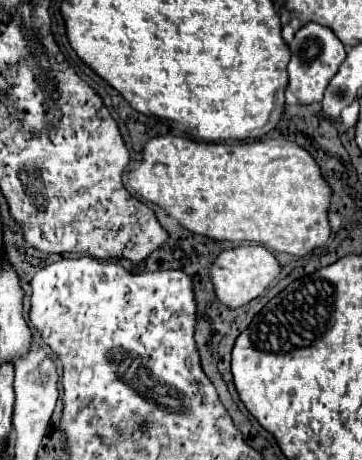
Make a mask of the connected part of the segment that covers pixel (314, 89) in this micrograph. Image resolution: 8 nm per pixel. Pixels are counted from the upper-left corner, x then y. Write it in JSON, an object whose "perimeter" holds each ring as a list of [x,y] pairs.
{"perimeter":[[[307,23],[303,29],[299,29],[289,43],[291,49],[291,61],[287,65],[289,71],[289,91],[299,99],[301,105],[311,105],[319,103],[323,99],[323,93],[331,81],[331,77],[337,73],[339,65],[345,59],[345,47],[337,37],[331,33],[331,29],[317,25],[317,23]]]}

